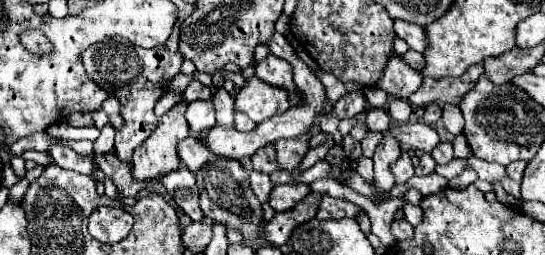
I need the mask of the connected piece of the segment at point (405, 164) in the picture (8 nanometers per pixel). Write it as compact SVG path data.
M404 151L404 153L400 155L400 159L390 165L390 171L392 171L394 179L396 179L396 185L402 185L402 183L406 183L410 177L414 177L414 165L412 165L410 155Z

